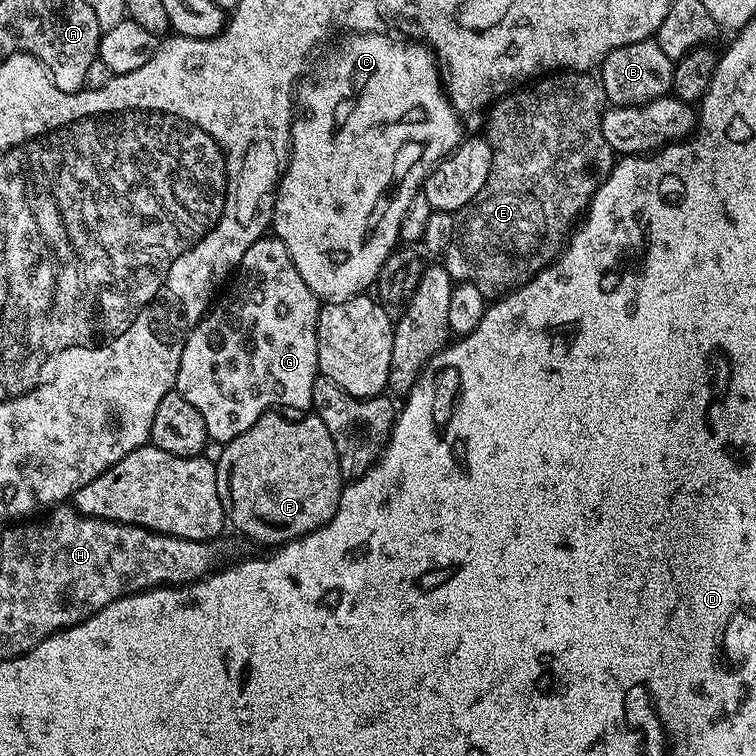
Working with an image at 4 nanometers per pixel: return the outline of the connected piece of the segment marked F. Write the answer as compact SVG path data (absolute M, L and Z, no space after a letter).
M276 410L265 412L250 430L223 445L221 452L224 453L218 459L218 479L226 489L226 512L231 527L233 524L242 535L252 540L272 544L268 546L283 546L289 540L296 540L330 523L340 508L342 491L338 454L334 450L334 438L330 430L326 430L326 422L322 422L319 414L304 414L301 420L287 420L278 413Z

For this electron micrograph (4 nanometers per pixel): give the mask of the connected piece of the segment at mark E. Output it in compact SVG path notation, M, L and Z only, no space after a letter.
M566 74L563 78L549 79L547 82L539 81L526 95L512 97L512 100L503 99L503 103L494 106L494 110L487 113L488 140L486 140L486 144L487 147L492 149L492 169L482 186L482 190L463 213L463 216L465 215L464 220L462 216L462 223L459 225L454 243L449 246L442 257L444 268L451 274L453 281L473 284L478 286L478 290L484 292L485 297L499 298L511 292L514 288L521 288L527 280L534 279L538 273L549 267L559 257L566 247L566 241L569 239L574 225L581 219L582 213L590 203L592 193L598 187L598 181L592 174L589 161L587 159L584 161L584 144L580 140L588 140L592 135L594 137L597 135L600 117L605 107L604 88L595 75L581 74L572 77L572 75Z

